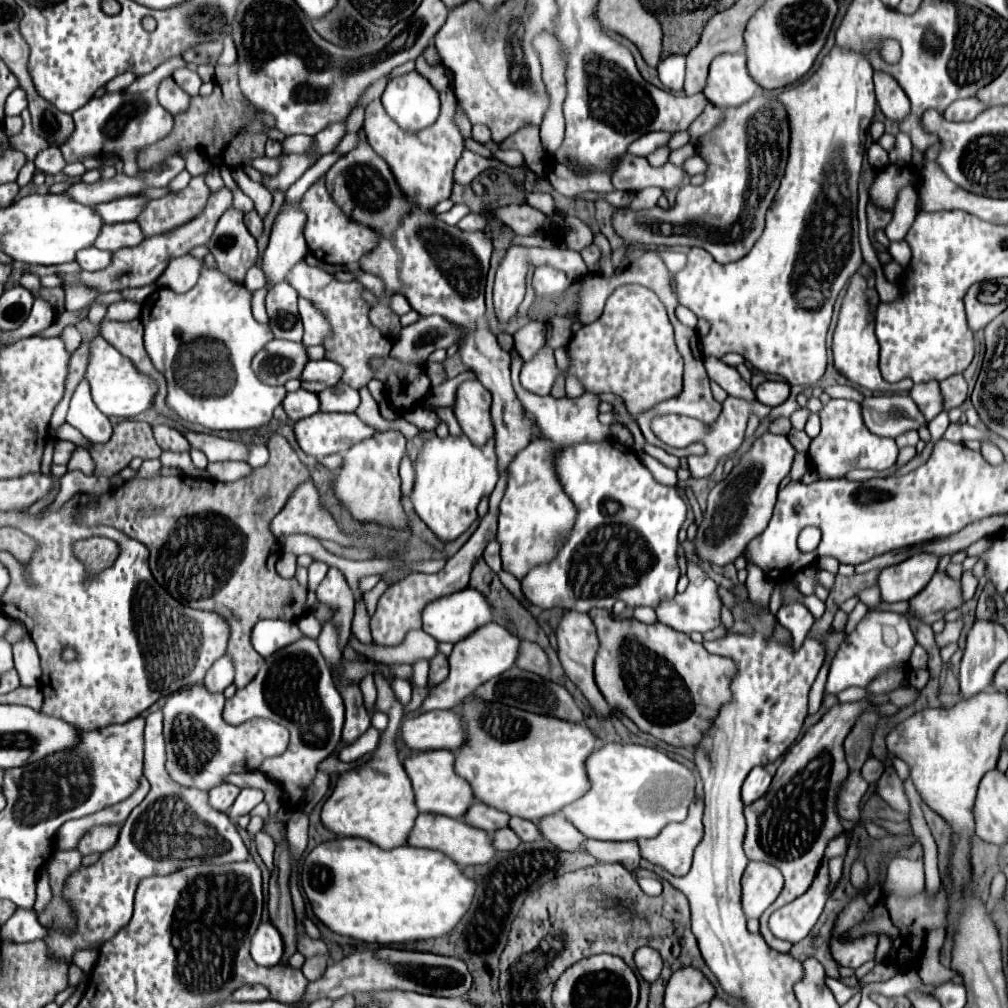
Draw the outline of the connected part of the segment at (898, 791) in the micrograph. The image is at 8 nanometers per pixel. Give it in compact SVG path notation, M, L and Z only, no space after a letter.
M886 767L879 781L877 792L893 809L910 816L910 804L904 792L903 782L893 767Z

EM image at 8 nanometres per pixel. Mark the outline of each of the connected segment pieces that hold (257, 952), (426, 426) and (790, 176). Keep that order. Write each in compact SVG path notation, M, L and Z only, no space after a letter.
M271 922L261 924L257 928L257 932L251 940L251 956L253 956L257 966L265 966L265 968L277 966L277 962L281 960L283 940Z
M413 408L413 410L405 412L403 416L405 416L405 420L409 420L411 424L415 424L415 426L419 426L423 430L435 430L439 426L439 422L441 422L435 416L435 412L429 412L425 408Z
M835 44L821 66L803 84L777 94L777 100L787 108L791 148L781 186L767 212L765 232L753 250L745 258L723 266L715 262L707 250L697 248L689 252L687 266L675 274L679 302L695 312L697 318L707 318L711 322L711 332L703 340L705 356L721 358L727 352L737 352L753 368L765 374L779 374L791 386L815 384L825 374L825 338L833 304L841 288L863 262L857 222L857 180L865 152L862 126L870 126L875 114L873 68L867 60L867 52L869 50L855 52Z

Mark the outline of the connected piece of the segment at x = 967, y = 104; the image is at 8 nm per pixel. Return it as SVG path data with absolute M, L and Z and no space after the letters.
M967 98L967 100L957 100L955 104L951 104L947 108L947 112L943 114L947 120L955 120L955 122L963 122L963 120L973 120L979 112L983 112L985 106L975 100L975 98Z

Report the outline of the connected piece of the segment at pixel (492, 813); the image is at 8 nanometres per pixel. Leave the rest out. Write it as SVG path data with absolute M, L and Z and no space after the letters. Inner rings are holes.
M475 802L475 804L471 804L471 808L467 810L467 816L463 816L463 820L475 828L481 828L481 830L493 834L495 830L507 826L509 814L505 814L497 808L491 808L487 804Z

